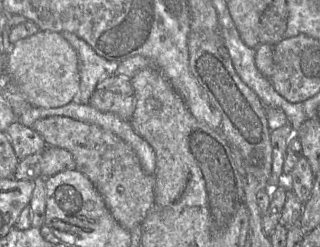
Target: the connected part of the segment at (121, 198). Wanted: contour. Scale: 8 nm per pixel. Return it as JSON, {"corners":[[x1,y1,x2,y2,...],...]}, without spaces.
{"corners":[[51,116,34,122,33,129,47,146,68,150,74,158,76,170,83,173,102,196,114,219,126,230,141,225,154,202,155,175,144,172,134,150,121,138,98,125,84,123,64,116]]}

